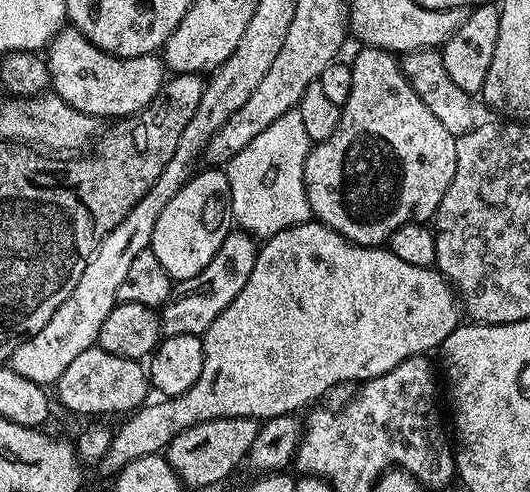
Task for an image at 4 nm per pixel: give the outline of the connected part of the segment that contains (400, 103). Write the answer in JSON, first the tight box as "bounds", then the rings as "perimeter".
{"bounds":[304,46,456,248],"perimeter":[[[369,46],[357,50],[350,64],[352,91],[348,93],[348,102],[340,105],[340,122],[330,138],[311,147],[304,162],[304,182],[310,211],[317,223],[326,224],[354,244],[377,248],[385,245],[400,226],[411,221],[429,221],[438,211],[448,186],[452,186],[452,174],[456,174],[456,138],[448,134],[436,114],[424,106],[420,94],[412,90],[395,53]]]}

